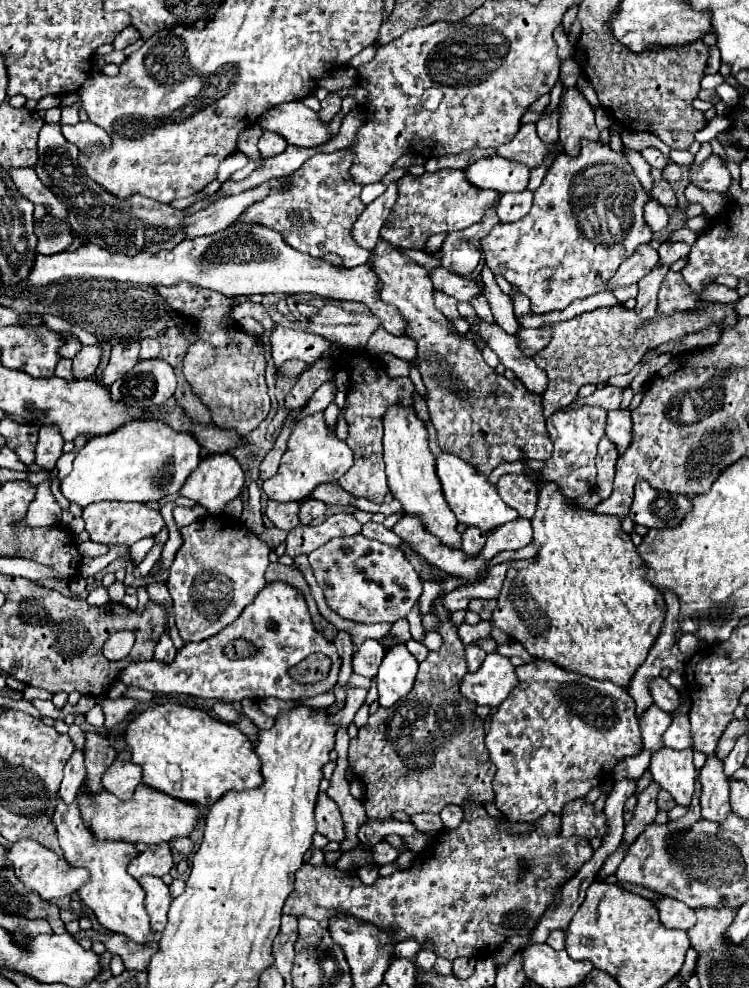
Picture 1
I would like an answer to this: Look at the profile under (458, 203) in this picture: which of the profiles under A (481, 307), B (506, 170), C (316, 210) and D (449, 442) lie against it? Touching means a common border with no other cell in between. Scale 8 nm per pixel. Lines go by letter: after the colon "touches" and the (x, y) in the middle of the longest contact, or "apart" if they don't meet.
A: apart
B: touches (479, 187)
C: apart
D: touches (390, 242)

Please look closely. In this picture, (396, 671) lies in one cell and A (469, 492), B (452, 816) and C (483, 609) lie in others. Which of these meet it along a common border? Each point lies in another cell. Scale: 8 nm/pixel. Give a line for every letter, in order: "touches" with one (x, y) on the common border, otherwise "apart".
A: apart
B: apart
C: apart

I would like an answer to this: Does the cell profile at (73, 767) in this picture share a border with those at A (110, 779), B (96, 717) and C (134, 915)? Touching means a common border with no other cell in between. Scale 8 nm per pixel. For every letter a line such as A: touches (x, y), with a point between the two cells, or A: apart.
A: apart
B: apart
C: touches (64, 800)

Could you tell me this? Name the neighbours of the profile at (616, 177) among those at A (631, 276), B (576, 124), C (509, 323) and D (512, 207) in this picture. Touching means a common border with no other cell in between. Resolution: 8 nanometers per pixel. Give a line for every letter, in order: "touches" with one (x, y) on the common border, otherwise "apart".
A: touches (623, 263)
B: touches (580, 148)
C: touches (490, 269)
D: touches (522, 216)

